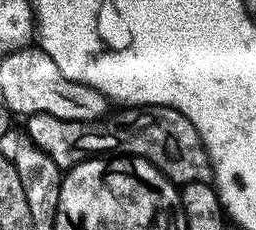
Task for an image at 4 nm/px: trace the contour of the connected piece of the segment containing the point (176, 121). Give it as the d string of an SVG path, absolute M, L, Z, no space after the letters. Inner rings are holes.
M162 104L128 107L122 112L114 111L92 122L64 120L51 114L35 114L26 119L25 132L62 170L72 168L86 159L87 154L124 154L151 162L169 181L178 186L191 182L207 184L212 181L213 170L207 150L196 133L195 126L191 126L191 122L187 122L187 118L179 114L179 110Z

